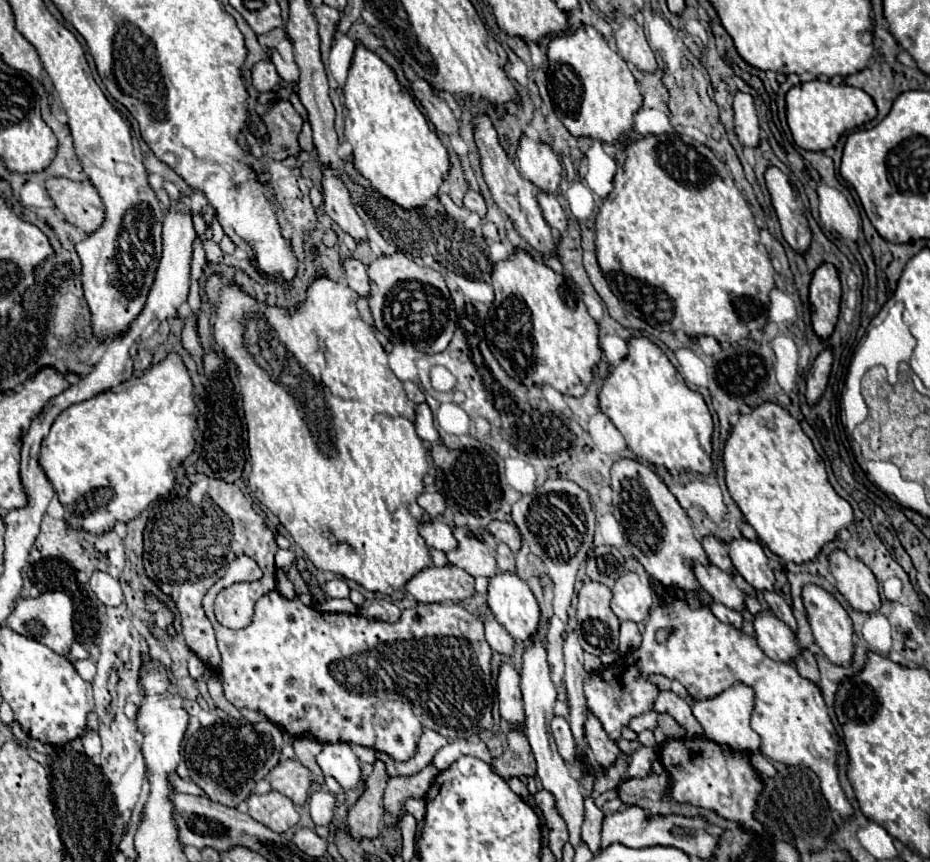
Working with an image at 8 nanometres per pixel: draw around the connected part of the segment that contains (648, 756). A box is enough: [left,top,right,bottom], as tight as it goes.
[623,751,653,779]

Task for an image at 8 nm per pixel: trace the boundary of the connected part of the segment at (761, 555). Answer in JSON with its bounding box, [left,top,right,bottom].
[728,539,774,591]

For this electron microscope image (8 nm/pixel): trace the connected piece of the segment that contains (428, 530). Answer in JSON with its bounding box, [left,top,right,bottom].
[420,519,458,553]

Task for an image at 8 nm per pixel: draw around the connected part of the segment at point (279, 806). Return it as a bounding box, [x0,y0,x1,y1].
[248,791,298,833]

